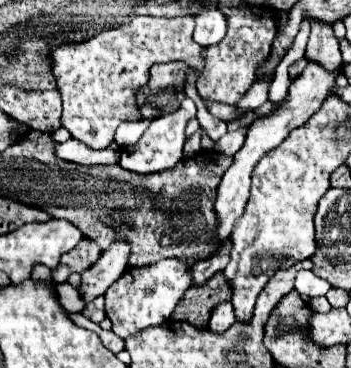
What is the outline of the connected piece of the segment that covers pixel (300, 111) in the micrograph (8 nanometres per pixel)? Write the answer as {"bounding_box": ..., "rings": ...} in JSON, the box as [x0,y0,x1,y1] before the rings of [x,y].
{"bounding_box":[215,62,335,240],"rings":[[[313,62],[307,64],[307,68],[303,70],[301,76],[295,78],[295,82],[289,86],[289,92],[283,100],[283,104],[269,116],[259,118],[251,124],[247,140],[243,144],[243,148],[235,154],[231,168],[225,172],[225,176],[221,178],[221,184],[217,188],[217,200],[215,200],[215,212],[219,218],[219,228],[217,228],[217,238],[225,240],[229,238],[235,220],[239,218],[239,214],[243,214],[247,198],[249,198],[249,186],[251,186],[251,172],[255,168],[255,164],[263,158],[263,154],[267,154],[269,150],[275,150],[291,130],[303,126],[311,114],[315,114],[315,110],[319,108],[319,104],[331,94],[331,88],[335,86],[335,74],[327,74],[327,70],[323,70],[321,66],[315,66]]]}

